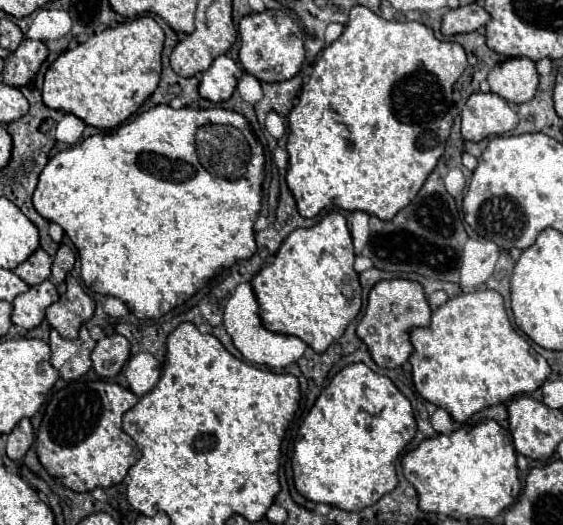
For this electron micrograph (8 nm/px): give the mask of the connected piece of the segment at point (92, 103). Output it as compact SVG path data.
M138 17L118 27L94 33L86 43L64 51L44 75L44 103L52 109L78 115L98 129L114 129L130 119L156 91L164 31L152 17Z

